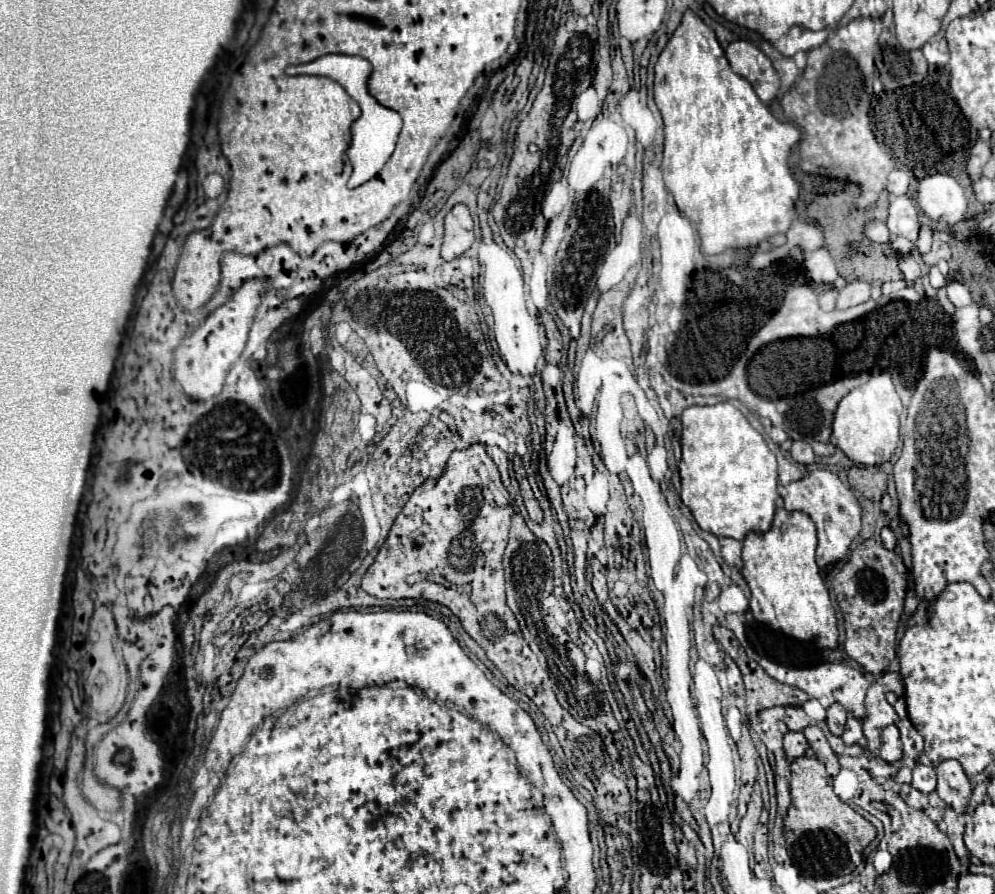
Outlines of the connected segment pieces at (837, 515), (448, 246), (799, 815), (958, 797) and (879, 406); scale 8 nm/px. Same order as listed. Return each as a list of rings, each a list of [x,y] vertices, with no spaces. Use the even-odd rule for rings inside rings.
[[[828,469],[810,471],[806,477],[802,477],[800,481],[788,483],[784,489],[786,489],[784,491],[784,509],[802,511],[802,513],[810,515],[818,529],[818,549],[816,549],[818,567],[824,569],[826,565],[832,565],[832,563],[838,563],[840,559],[844,559],[852,541],[862,531],[862,521],[860,521],[862,507],[860,507],[856,495],[852,493],[852,489],[848,485],[844,485],[840,481],[840,477]]]
[[[454,205],[444,221],[444,243],[442,243],[442,257],[446,261],[456,259],[462,255],[474,241],[474,223],[466,205]]]
[[[816,757],[794,759],[790,769],[792,805],[784,819],[784,839],[788,843],[788,853],[794,857],[794,865],[810,877],[838,877],[852,873],[860,863],[864,847],[876,837],[874,825],[838,799],[826,779],[824,765]],[[816,831],[826,831],[826,843],[800,843],[802,835]]]
[[[942,761],[936,767],[936,775],[938,775],[938,787],[936,793],[942,801],[946,801],[954,811],[964,813],[968,807],[968,799],[970,799],[970,781],[964,775],[960,763],[956,761]]]
[[[890,373],[872,374],[870,381],[852,389],[840,403],[834,413],[832,437],[834,443],[846,453],[848,459],[860,465],[882,465],[892,457],[900,441],[900,417],[898,409],[902,409],[902,401],[898,397],[899,389],[905,387],[903,379]]]

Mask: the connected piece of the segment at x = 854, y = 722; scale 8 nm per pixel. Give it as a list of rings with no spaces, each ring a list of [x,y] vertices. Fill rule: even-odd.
[[[852,713],[848,715],[848,721],[844,725],[844,733],[842,733],[842,741],[846,745],[854,745],[862,739],[862,721],[856,719]]]

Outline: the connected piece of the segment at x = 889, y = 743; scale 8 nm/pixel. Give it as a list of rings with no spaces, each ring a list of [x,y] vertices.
[[[888,725],[882,731],[882,747],[880,747],[880,757],[888,763],[894,763],[902,759],[902,741],[896,725]]]

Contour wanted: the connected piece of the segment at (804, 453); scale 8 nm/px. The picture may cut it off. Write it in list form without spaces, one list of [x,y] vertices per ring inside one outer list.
[[[794,441],[792,449],[790,449],[790,455],[792,455],[794,461],[798,461],[802,465],[812,465],[816,461],[816,455],[806,441]]]

